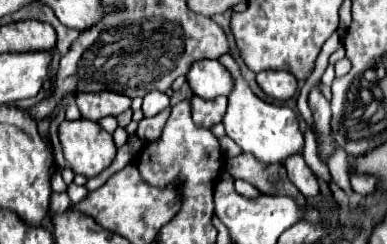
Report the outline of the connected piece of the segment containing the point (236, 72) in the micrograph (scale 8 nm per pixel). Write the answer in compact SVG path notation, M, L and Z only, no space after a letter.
M224 55L224 59L220 63L230 71L232 79L234 79L234 89L228 95L228 109L222 119L226 135L234 143L238 143L242 147L242 151L256 155L256 159L260 159L262 163L282 163L290 155L302 153L304 135L298 129L298 119L296 119L294 111L288 107L266 103L260 97L256 97L252 93L252 89L248 87L246 79L242 77L238 63L230 55Z

